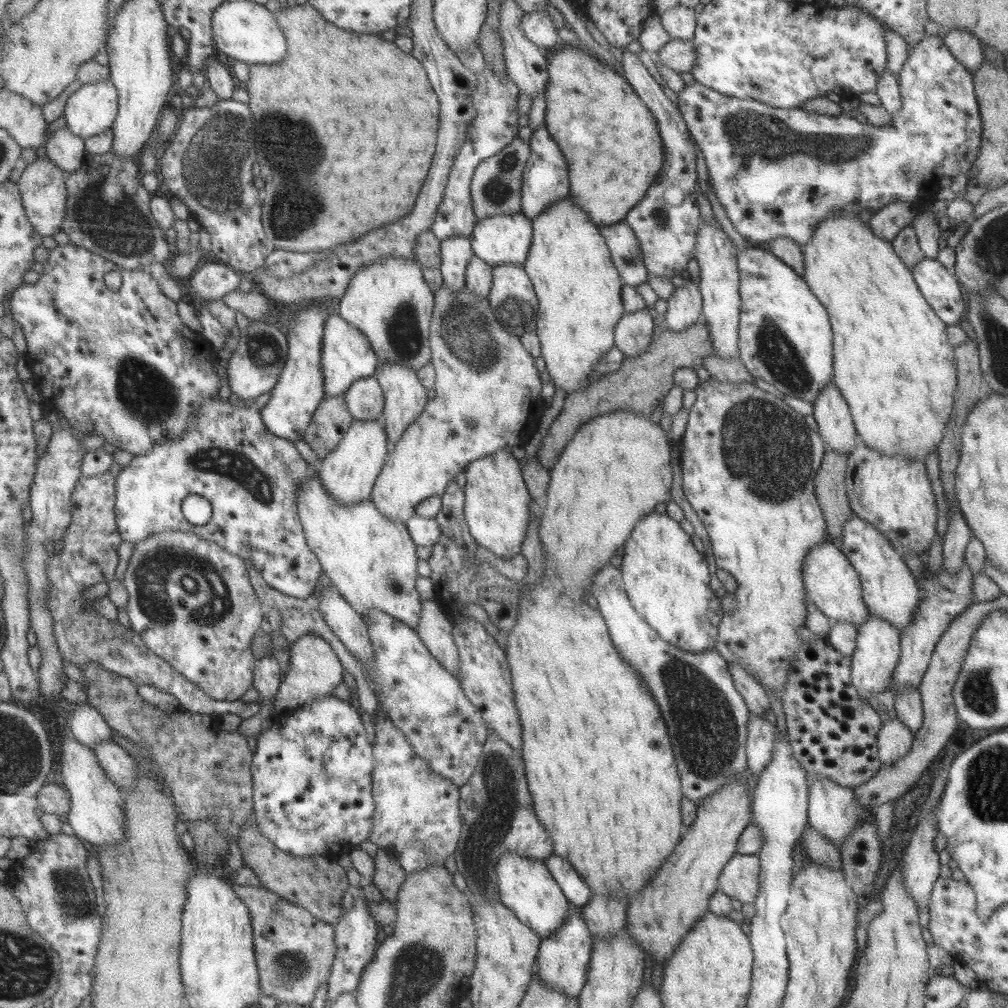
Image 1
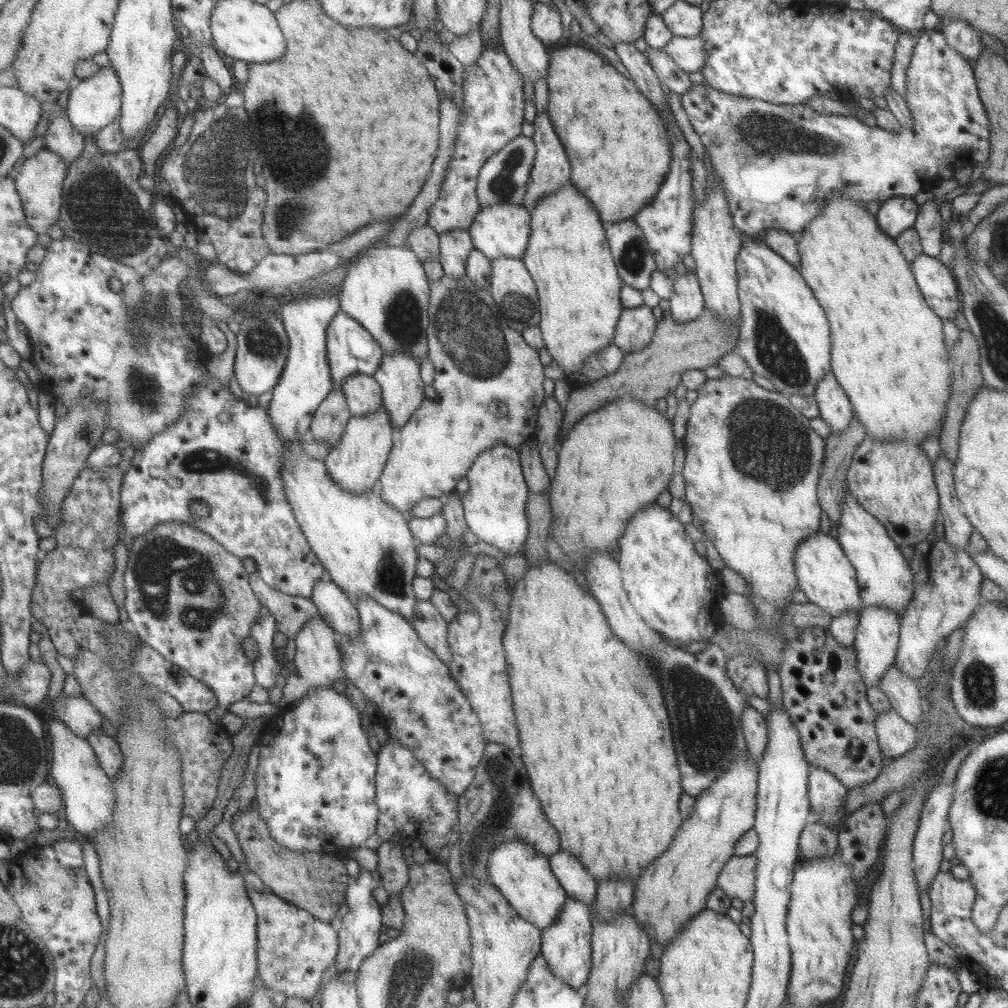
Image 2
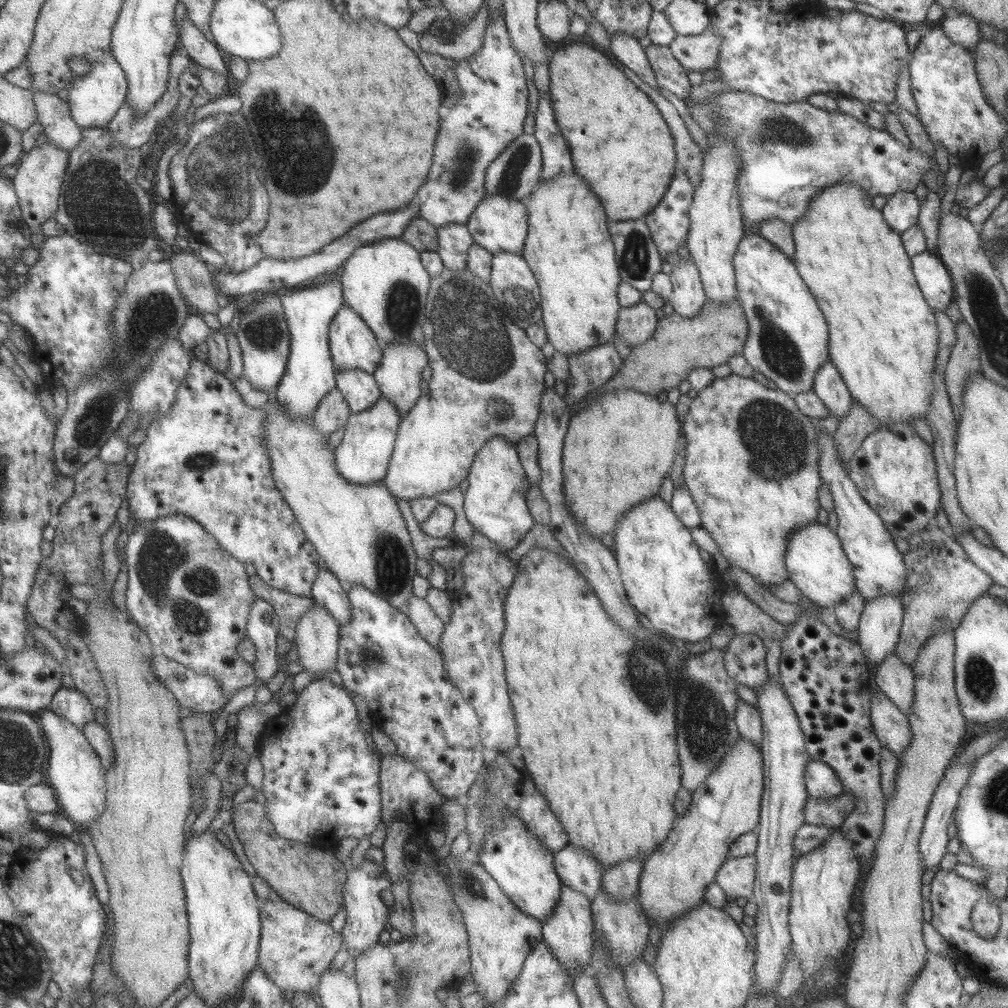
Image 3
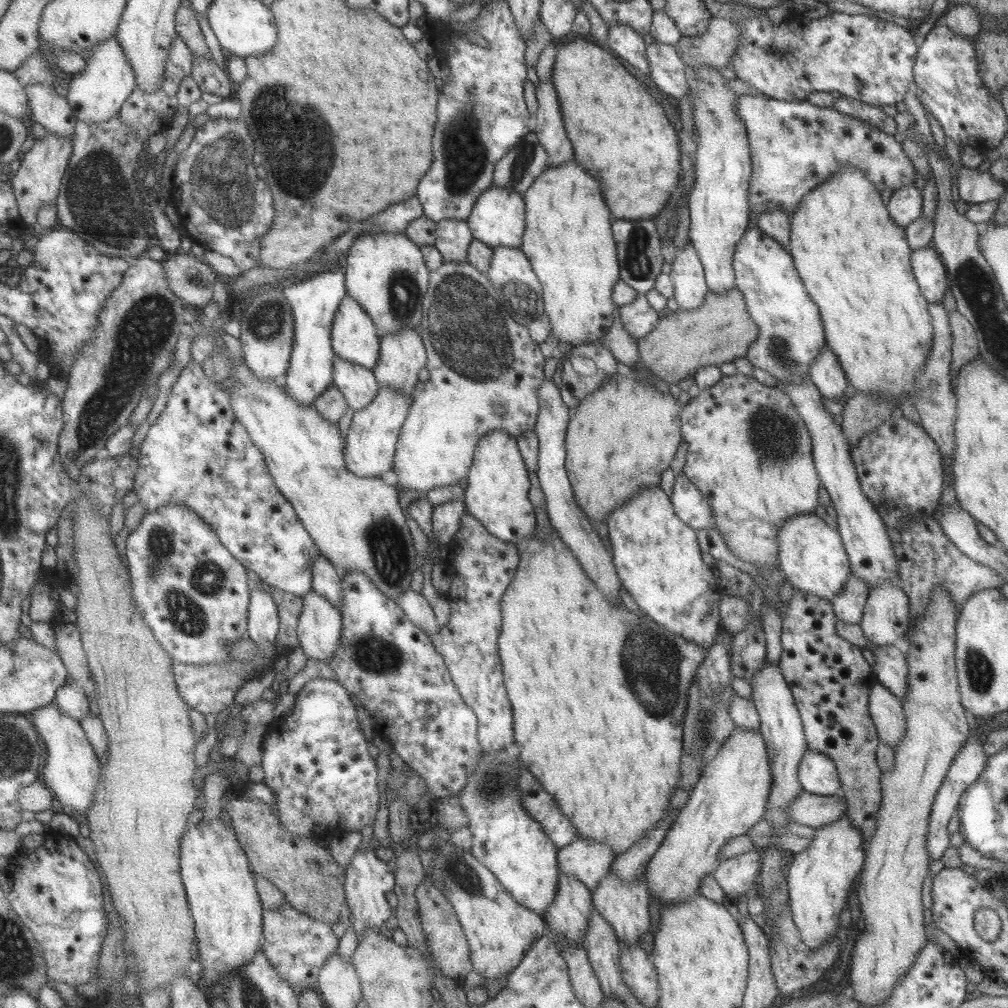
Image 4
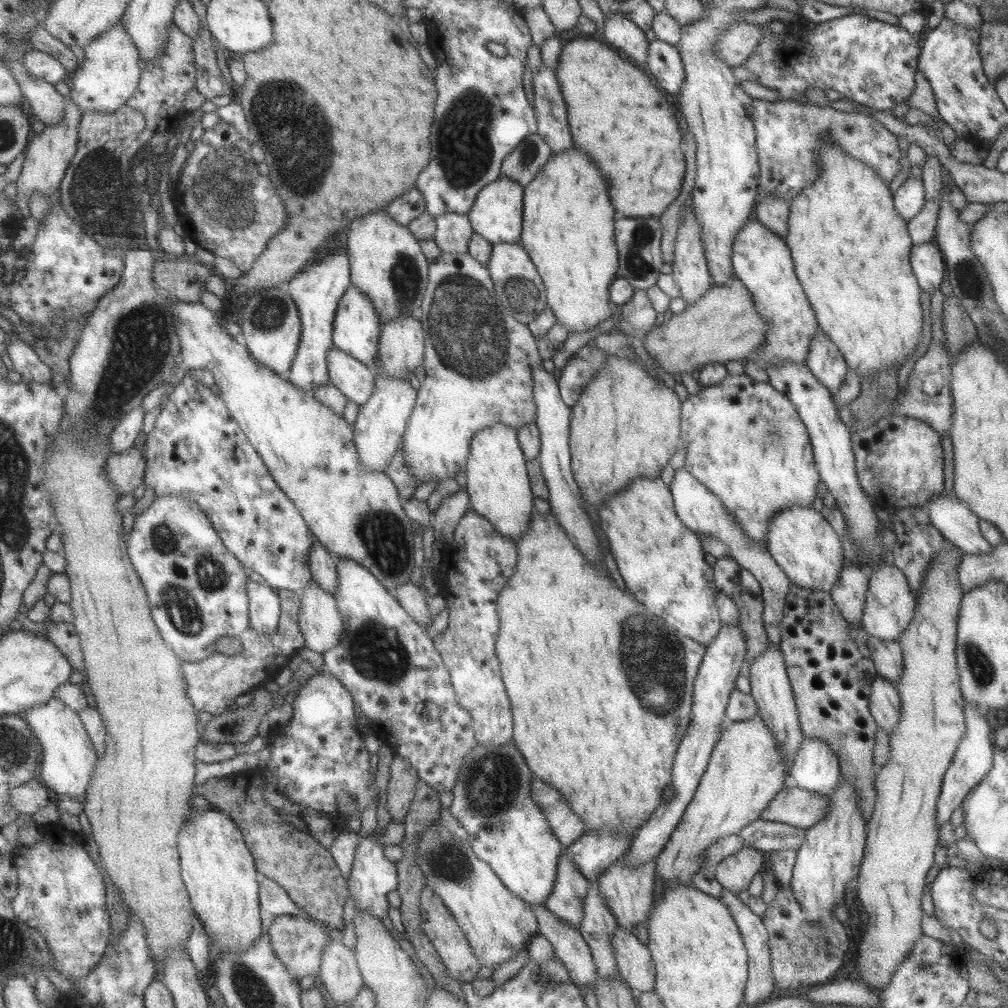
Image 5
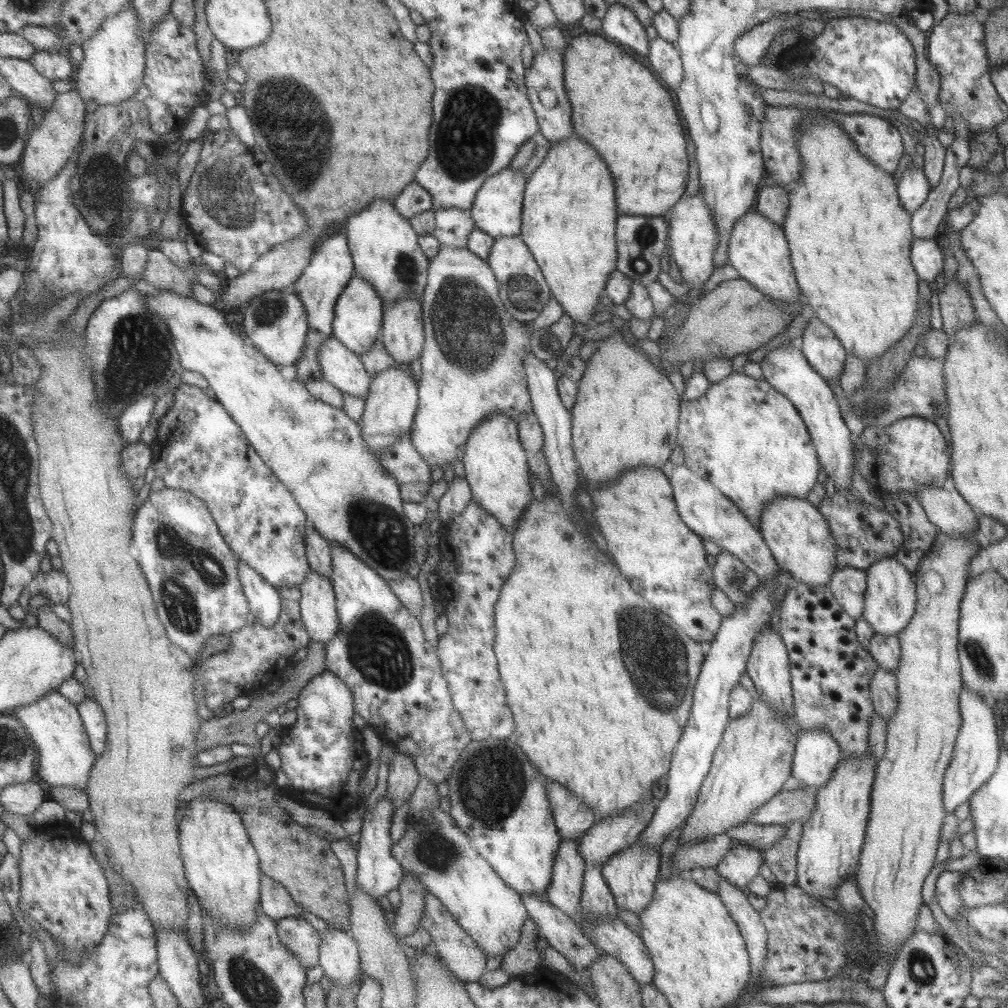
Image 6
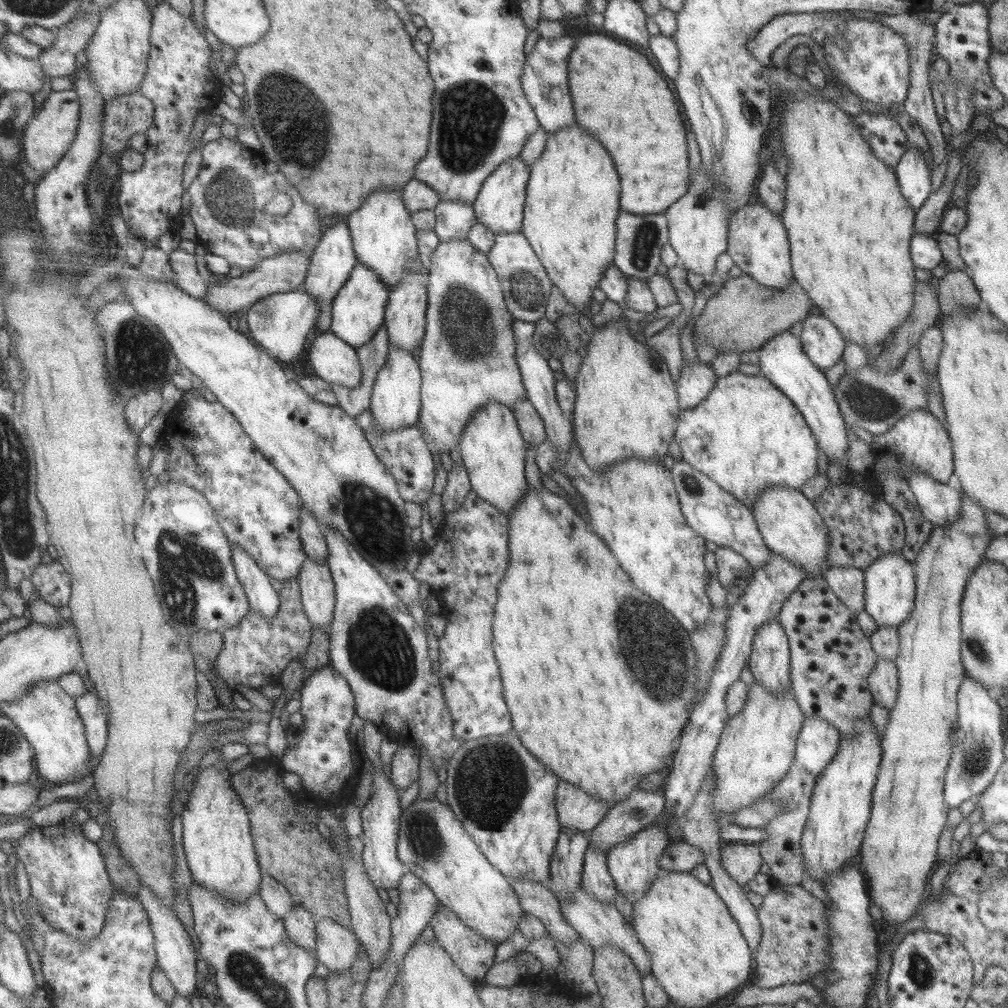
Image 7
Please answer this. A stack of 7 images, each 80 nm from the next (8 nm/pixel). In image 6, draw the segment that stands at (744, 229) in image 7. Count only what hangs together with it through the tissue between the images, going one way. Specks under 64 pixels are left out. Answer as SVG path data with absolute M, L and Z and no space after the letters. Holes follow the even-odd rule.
M749 209L737 222L729 234L727 260L737 271L737 276L764 294L775 306L784 306L795 317L803 308L800 288L794 277L790 263L790 252L783 230L769 222L758 210Z

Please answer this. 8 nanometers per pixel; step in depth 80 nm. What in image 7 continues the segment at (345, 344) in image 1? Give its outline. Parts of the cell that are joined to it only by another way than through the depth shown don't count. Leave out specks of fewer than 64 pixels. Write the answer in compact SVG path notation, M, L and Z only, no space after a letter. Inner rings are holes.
M356 262L353 270L349 273L348 279L333 297L330 331L345 344L355 347L355 349L369 342L377 329L383 324L388 292L389 288L379 282L378 276L372 270L369 270L360 262Z

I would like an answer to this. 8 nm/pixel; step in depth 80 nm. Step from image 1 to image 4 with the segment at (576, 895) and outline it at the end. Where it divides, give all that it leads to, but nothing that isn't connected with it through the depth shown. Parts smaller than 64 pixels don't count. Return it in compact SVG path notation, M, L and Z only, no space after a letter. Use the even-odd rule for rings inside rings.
M577 838L557 849L558 872L578 880L589 892L609 873L611 861L617 856L610 846Z

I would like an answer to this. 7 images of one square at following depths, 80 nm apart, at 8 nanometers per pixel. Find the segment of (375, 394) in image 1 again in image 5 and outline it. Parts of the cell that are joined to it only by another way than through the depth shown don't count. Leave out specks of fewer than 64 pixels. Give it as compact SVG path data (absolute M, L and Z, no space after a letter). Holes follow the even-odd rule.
M334 346L329 349L326 359L328 382L335 385L346 400L363 406L374 387L374 371Z

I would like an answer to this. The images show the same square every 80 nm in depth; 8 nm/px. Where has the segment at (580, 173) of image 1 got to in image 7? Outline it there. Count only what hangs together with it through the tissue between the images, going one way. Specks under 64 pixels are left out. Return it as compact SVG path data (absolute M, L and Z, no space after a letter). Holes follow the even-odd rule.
M587 34L574 42L569 51L567 78L576 124L607 150L617 170L621 184L620 211L636 215L663 213L686 193L690 177L687 174L685 126L679 116L679 106L662 74L639 53L637 47L626 46L607 35Z

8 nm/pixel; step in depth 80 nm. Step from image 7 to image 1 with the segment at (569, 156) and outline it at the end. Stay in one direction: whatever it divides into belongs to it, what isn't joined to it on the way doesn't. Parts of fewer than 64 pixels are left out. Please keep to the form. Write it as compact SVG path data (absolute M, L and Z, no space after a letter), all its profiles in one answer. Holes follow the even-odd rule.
M569 195L555 200L531 222L531 246L522 266L538 300L534 333L537 335L540 356L549 375L548 382L551 382L555 391L564 390L571 393L585 388L594 379L594 366L614 346L614 328L624 313L620 299L623 284L597 225L589 222L589 217L572 202Z

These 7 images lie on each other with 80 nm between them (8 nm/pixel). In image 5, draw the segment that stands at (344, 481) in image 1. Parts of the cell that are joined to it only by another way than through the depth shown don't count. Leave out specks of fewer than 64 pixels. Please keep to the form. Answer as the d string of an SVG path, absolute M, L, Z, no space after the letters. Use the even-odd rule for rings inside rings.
M386 376L374 377L371 396L359 407L355 422L351 425L355 453L365 471L382 472L395 455L416 399L416 388L414 381Z

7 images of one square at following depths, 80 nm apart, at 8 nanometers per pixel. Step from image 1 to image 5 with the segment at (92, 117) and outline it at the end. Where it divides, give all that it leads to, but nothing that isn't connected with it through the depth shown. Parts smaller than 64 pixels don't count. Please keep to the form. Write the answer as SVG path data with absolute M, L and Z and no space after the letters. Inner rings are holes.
M121 21L109 27L103 35L94 38L84 50L83 60L79 68L74 71L73 90L69 96L79 107L79 112L115 112L134 95L141 80L142 67L138 64L138 54Z

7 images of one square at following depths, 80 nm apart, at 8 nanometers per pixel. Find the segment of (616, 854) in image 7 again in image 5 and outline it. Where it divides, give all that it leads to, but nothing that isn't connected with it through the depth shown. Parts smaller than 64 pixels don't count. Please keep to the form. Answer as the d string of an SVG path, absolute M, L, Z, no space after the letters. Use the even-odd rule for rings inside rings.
M619 857L605 872L598 877L598 893L606 900L606 907L617 920L617 927L627 933L633 932L633 927L647 924L647 916L653 903L653 882L655 857L643 864L628 864Z

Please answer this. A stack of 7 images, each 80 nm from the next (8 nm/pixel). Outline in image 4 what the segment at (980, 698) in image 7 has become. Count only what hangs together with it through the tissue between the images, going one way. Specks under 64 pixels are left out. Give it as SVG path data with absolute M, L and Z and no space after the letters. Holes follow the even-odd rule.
M971 724L969 737L963 743L963 746L958 750L951 762L951 766L947 769L947 774L943 778L943 782L939 790L935 793L934 801L931 805L931 812L928 816L928 831L925 837L926 851L931 861L937 860L943 856L946 848L949 848L949 834L947 833L947 822L951 820L951 816L955 814L959 804L961 793L979 776L979 773L985 766L987 756L981 750L981 741L976 739L977 733L974 732Z

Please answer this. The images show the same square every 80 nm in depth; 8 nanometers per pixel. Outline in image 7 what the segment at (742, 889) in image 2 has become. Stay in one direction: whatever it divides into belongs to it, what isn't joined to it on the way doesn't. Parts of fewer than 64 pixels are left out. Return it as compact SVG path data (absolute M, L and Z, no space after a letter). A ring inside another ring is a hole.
M731 841L727 846L723 842L719 853L721 866L740 887L759 873L762 856L758 845Z

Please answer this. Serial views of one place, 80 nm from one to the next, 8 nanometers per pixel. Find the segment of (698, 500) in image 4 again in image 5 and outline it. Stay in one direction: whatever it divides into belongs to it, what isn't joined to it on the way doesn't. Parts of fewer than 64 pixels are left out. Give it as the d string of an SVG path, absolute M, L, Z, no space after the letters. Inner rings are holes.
M684 468L675 471L669 489L672 494L674 512L679 520L698 534L702 533L719 538L723 544L728 546L729 556L757 580L762 590L762 625L768 644L779 646L780 622L785 606L785 595L791 584L787 576L779 569L779 565L773 560L767 549L746 538L740 526L734 521L735 517L723 509L723 505L719 503L715 494L711 494L710 490L707 490L697 479L691 477L691 474L687 473Z

